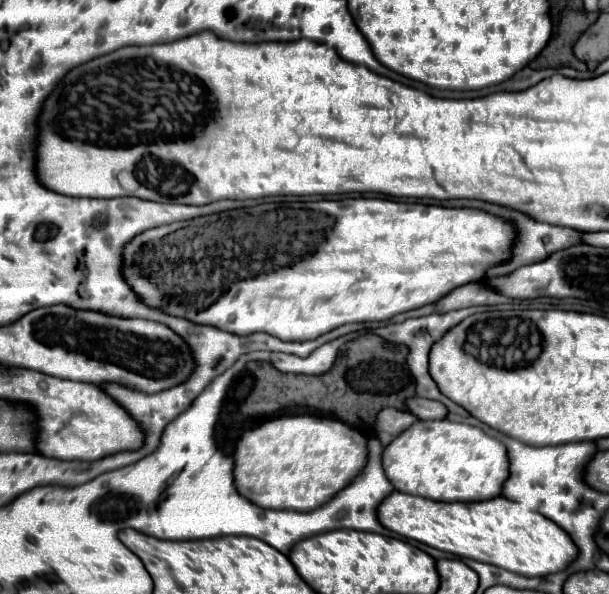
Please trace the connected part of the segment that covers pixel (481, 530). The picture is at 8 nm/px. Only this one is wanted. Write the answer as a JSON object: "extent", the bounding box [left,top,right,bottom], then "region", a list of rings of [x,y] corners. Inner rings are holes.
{"extent":[378,491,580,577],"region":[[[394,491],[380,503],[378,519],[386,529],[406,539],[426,543],[458,557],[490,563],[524,577],[546,577],[564,571],[580,553],[572,537],[552,519],[502,495],[478,503],[438,503]]]}

